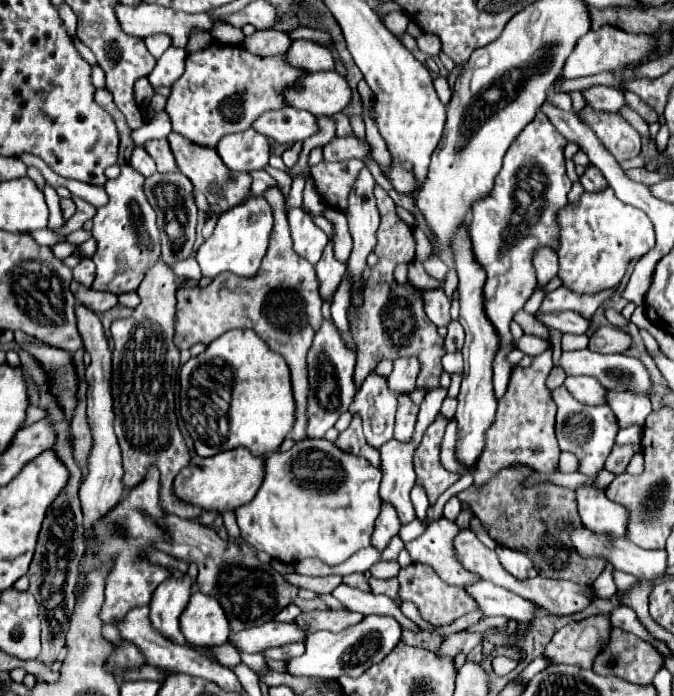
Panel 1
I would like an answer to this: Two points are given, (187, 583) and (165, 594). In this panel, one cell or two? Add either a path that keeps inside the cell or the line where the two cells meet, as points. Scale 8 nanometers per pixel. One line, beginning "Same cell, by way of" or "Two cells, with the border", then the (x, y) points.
Same cell, by way of (165, 592)

